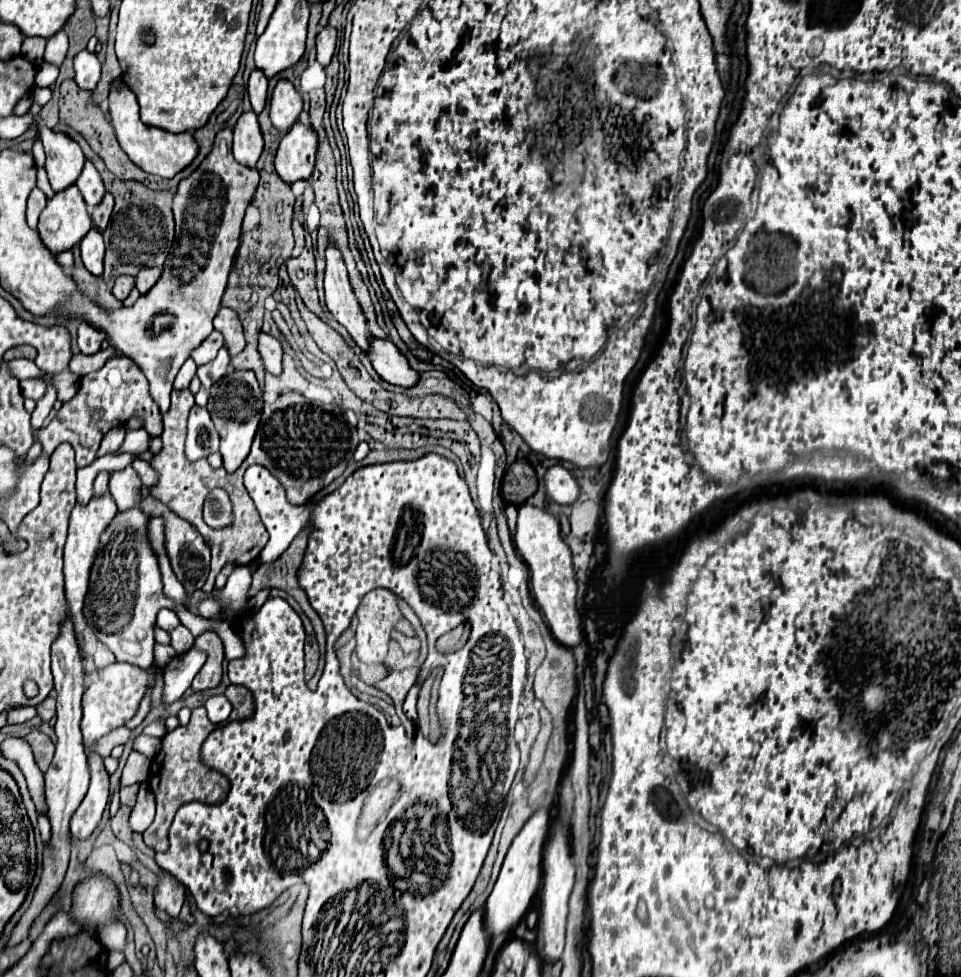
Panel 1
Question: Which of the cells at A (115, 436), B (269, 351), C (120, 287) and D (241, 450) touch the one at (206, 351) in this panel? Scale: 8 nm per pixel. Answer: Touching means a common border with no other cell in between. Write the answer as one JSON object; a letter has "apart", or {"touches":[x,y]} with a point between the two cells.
{"A":"apart","B":"apart","C":"apart","D":"apart"}

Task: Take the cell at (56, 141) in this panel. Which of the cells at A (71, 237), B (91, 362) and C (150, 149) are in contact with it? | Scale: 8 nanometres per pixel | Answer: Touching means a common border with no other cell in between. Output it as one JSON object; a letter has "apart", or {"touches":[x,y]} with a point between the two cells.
{"A":{"touches":[66,188]},"B":"apart","C":"apart"}

